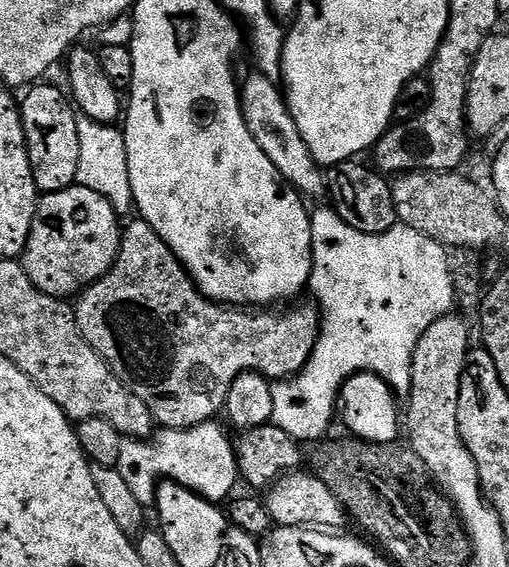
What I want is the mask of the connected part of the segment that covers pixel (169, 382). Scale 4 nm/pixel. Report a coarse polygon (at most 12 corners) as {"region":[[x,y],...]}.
{"region":[[142,218],[80,333],[176,430],[306,367],[317,306],[207,299]]}

